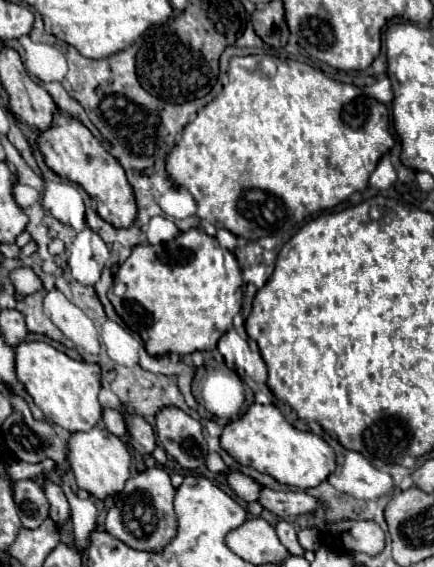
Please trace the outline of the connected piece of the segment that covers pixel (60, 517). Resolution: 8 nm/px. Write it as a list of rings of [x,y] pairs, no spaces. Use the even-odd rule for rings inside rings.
[[[43,479],[43,491],[45,491],[45,497],[49,501],[49,517],[57,523],[57,525],[63,525],[69,517],[69,503],[67,503],[67,497],[63,493],[63,489],[51,481],[51,479]]]

